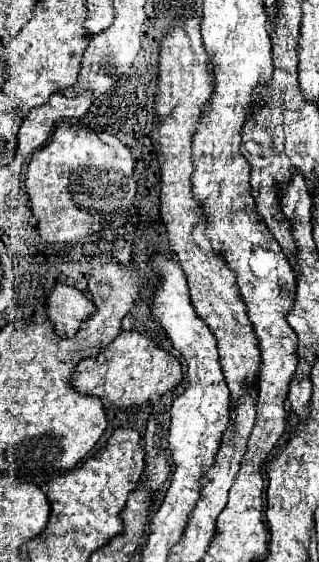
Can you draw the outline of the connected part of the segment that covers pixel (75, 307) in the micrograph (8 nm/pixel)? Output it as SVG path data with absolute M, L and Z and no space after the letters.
M57 284L47 298L47 316L61 338L73 338L83 320L95 314L95 304L77 288Z

